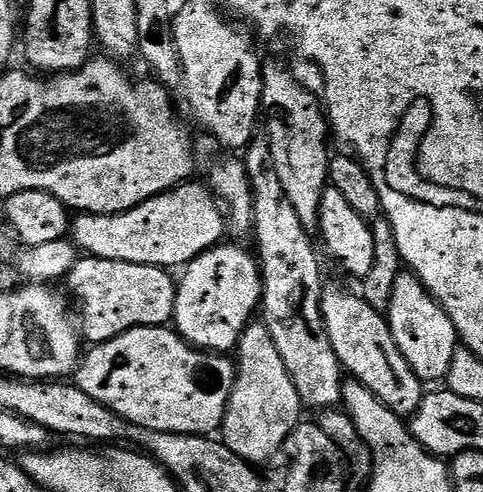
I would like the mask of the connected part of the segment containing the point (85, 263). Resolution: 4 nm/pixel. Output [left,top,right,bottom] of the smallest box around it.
[65,257,176,345]

